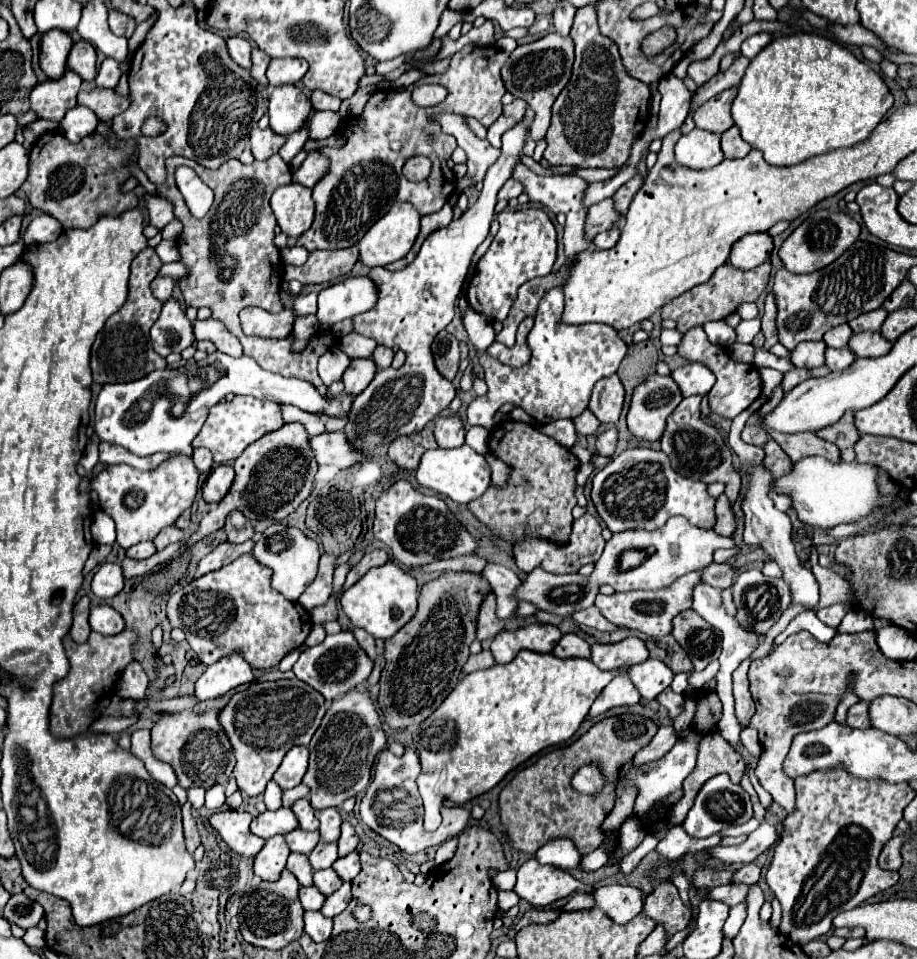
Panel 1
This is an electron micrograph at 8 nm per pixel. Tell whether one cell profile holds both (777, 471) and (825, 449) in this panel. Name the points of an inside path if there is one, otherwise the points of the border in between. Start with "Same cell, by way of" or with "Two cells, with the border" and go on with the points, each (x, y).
Two cells, with the border (770, 438), (774, 439), (780, 445), (780, 448), (782, 448), (782, 450), (784, 450), (784, 452), (788, 454), (793, 465)

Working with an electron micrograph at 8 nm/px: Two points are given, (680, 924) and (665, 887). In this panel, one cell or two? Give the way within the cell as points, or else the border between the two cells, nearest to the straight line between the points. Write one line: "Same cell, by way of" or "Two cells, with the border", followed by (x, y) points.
Same cell, by way of (673, 920)

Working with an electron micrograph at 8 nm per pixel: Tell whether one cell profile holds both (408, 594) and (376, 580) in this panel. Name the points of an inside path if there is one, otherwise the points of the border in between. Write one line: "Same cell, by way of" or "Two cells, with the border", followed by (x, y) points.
Same cell, by way of (403, 600)

